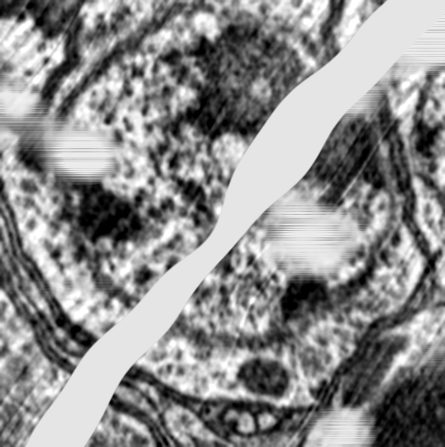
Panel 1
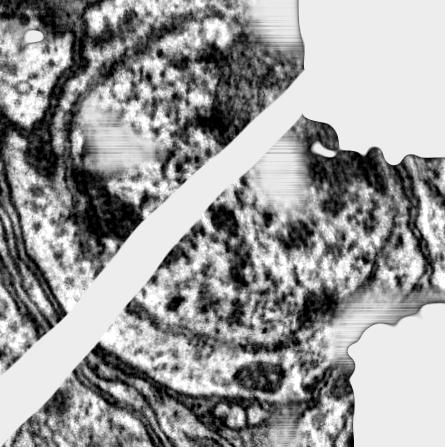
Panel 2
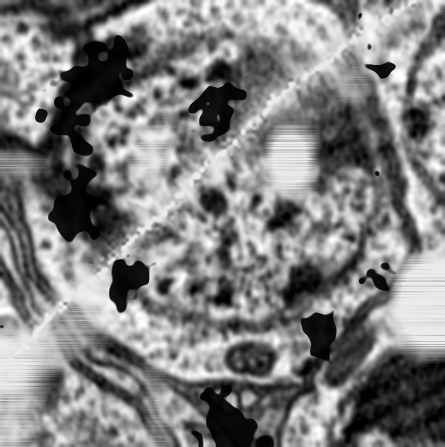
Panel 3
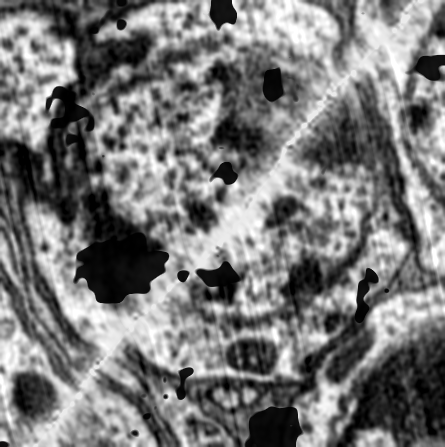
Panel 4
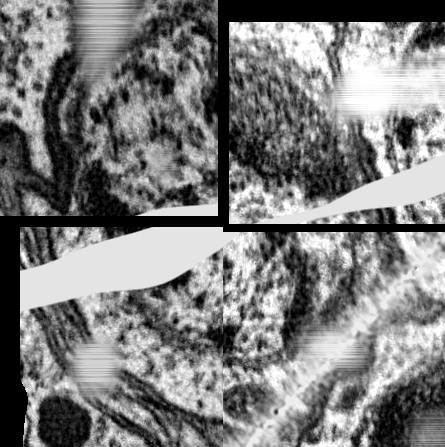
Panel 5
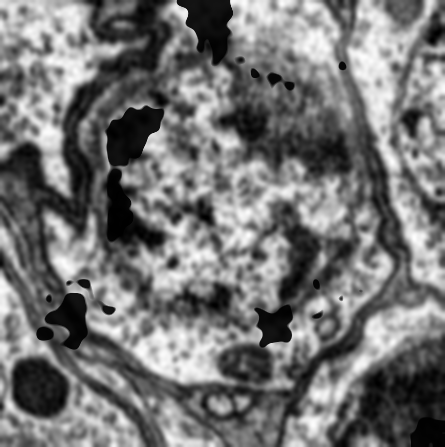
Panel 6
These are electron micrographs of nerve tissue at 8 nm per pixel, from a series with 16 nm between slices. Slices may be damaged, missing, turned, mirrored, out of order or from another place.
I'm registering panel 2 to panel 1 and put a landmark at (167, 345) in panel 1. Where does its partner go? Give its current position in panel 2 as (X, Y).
(165, 344)

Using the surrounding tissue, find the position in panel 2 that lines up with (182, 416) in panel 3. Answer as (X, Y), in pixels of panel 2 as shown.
(184, 428)

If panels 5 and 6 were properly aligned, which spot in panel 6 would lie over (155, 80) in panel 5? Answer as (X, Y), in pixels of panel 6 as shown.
(176, 107)

